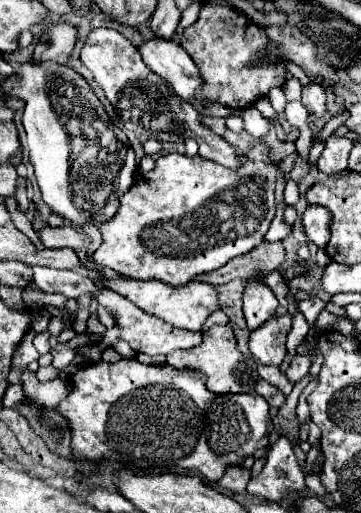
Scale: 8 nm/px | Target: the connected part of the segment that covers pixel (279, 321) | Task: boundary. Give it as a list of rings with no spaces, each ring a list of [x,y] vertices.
[[[275,316],[249,334],[249,350],[261,364],[279,366],[287,354],[285,338],[291,330],[291,316]]]

